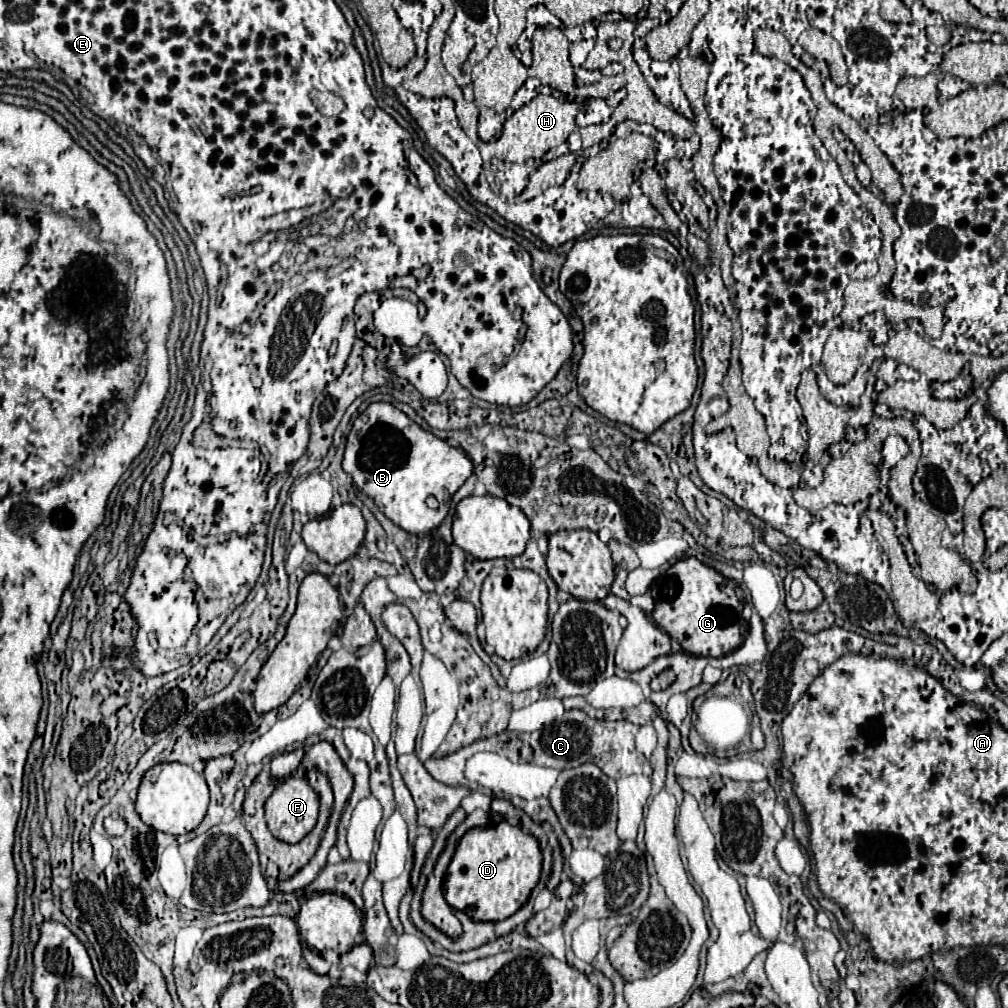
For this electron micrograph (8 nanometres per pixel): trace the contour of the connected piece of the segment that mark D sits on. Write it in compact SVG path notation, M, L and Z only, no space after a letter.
M508 822L472 828L460 838L446 870L444 898L454 910L476 918L476 922L500 922L524 906L532 888L540 880L540 870L542 852L532 834L526 834Z

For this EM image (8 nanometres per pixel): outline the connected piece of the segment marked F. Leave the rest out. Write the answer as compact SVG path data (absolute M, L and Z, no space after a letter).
M290 776L284 782L280 782L278 788L274 790L274 794L266 800L266 822L268 822L268 828L274 834L274 838L278 838L286 844L296 844L304 836L308 836L318 820L318 802L320 802L318 794L312 790L312 786L308 784L306 778Z

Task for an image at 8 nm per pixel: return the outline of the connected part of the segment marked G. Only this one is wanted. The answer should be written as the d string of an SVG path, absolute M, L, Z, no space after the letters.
M684 558L668 568L658 580L652 582L650 594L656 602L656 624L674 638L684 652L696 656L724 656L744 642L740 634L742 624L742 600L736 596L734 584L720 572L704 566L696 558Z

